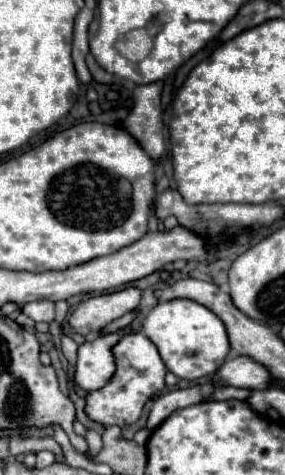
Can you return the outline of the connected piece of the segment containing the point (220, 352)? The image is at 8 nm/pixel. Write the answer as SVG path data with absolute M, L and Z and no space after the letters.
M168 300L156 304L142 322L142 332L158 348L166 368L184 380L200 380L216 372L230 352L226 328L222 320L210 312L206 306L194 300Z

